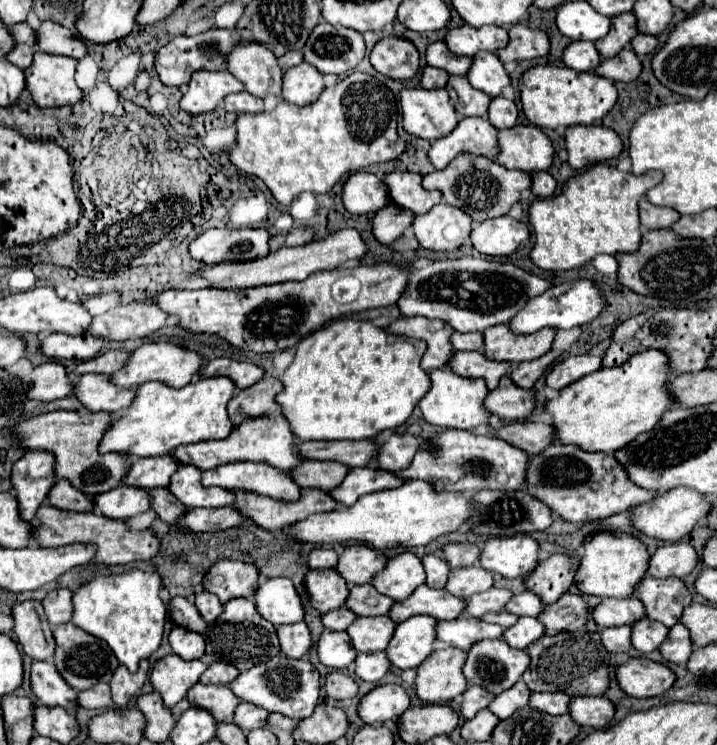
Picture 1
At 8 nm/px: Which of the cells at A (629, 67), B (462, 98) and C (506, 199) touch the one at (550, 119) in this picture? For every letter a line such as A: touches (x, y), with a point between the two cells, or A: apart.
A: touches (603, 75)
B: apart
C: apart

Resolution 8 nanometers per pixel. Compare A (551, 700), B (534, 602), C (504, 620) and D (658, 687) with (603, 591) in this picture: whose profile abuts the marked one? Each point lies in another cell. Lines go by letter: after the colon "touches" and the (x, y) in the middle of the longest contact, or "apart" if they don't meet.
A: apart
B: apart
C: apart
D: apart

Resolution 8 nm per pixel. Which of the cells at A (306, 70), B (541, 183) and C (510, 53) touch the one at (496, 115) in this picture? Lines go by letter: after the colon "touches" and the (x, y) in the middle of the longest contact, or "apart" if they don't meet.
A: apart
B: apart
C: apart

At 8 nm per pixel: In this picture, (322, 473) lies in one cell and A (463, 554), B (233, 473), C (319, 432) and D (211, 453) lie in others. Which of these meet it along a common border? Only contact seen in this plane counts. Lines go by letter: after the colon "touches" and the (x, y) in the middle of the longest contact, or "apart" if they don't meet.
A: apart
B: touches (293, 479)
C: apart
D: touches (296, 465)

